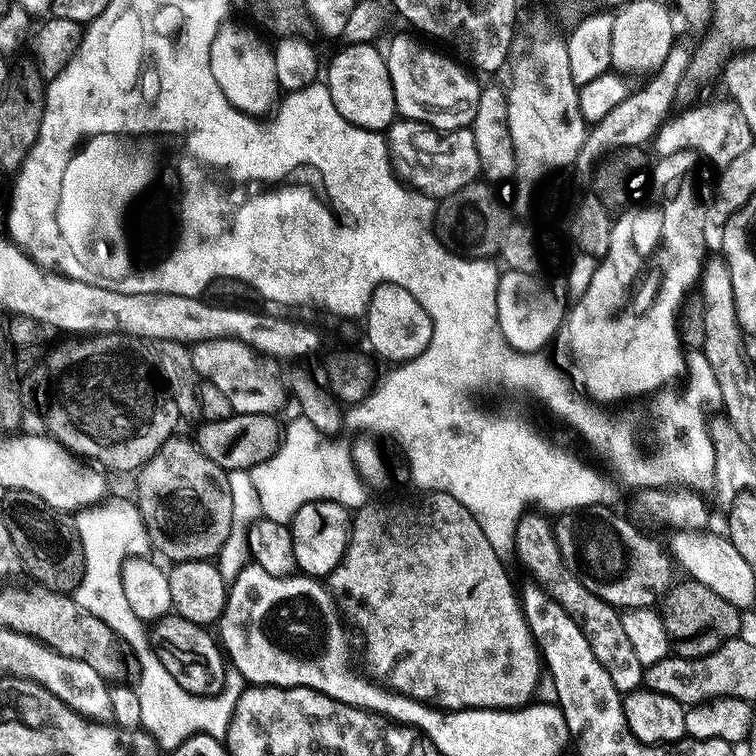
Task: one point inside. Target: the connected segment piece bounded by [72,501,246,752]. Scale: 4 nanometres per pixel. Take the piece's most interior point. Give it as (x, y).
(109, 533)

